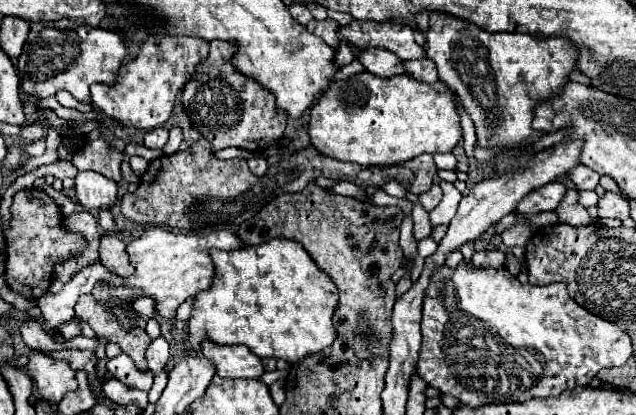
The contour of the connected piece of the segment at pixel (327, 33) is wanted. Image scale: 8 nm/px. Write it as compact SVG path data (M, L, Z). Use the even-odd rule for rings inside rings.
M312 19L306 29L312 33L312 35L318 35L322 37L330 47L338 47L340 43L340 37L338 37L338 23L334 19L324 19L324 21L318 21L318 19Z

